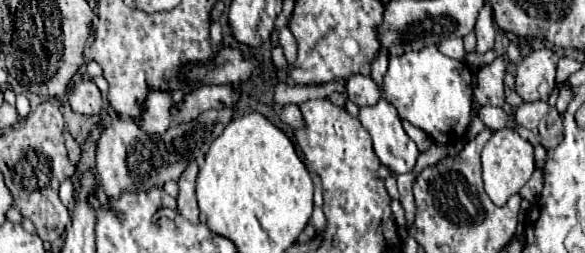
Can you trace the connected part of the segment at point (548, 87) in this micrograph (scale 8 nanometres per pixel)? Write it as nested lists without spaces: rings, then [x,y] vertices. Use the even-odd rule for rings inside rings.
[[[533,49],[519,65],[515,75],[515,91],[525,103],[549,99],[555,89],[555,67],[559,57],[547,49]]]

